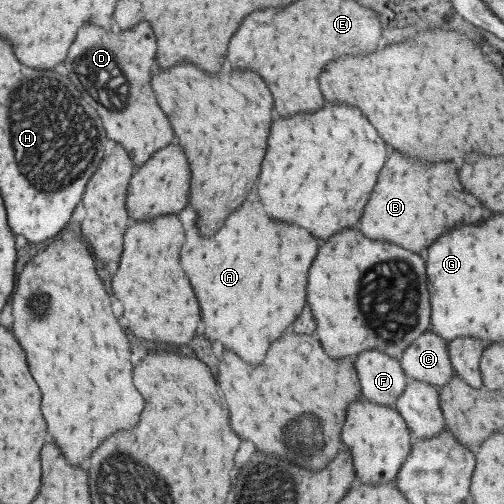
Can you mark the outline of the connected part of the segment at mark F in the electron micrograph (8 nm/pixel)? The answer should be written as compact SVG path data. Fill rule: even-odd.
M365 350L354 361L361 384L361 394L370 402L395 408L407 385L407 375L399 359L379 350Z

